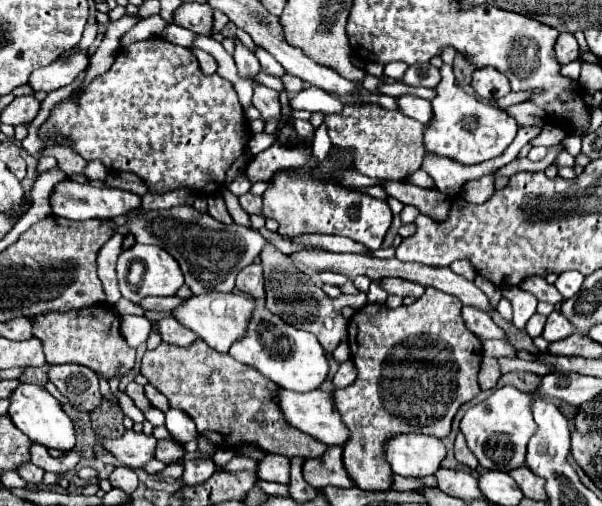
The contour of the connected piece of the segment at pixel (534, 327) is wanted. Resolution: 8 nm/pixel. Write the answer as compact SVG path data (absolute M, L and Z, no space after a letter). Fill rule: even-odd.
M540 314L532 316L532 318L528 320L526 334L528 334L528 336L532 336L532 338L540 336L540 334L542 334L542 330L544 330L544 322L546 322L546 318L544 318L544 316L540 316Z

